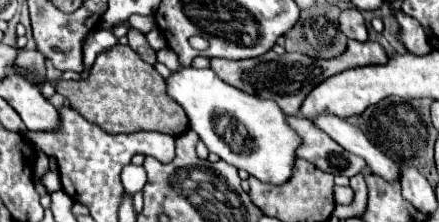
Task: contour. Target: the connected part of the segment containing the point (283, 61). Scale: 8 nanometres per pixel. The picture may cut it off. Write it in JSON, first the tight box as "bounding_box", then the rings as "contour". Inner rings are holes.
{"bounding_box":[211,41,387,115],"contour":[[[347,41],[347,51],[335,59],[311,59],[303,53],[285,53],[275,55],[275,51],[267,51],[261,57],[255,59],[243,59],[243,61],[231,61],[231,59],[211,59],[211,69],[229,85],[247,91],[251,95],[259,95],[263,99],[273,99],[285,115],[299,115],[301,103],[309,95],[311,89],[315,89],[319,83],[323,83],[327,77],[337,75],[351,67],[363,67],[363,65],[379,65],[387,63],[387,55],[379,43],[373,41]]]}

